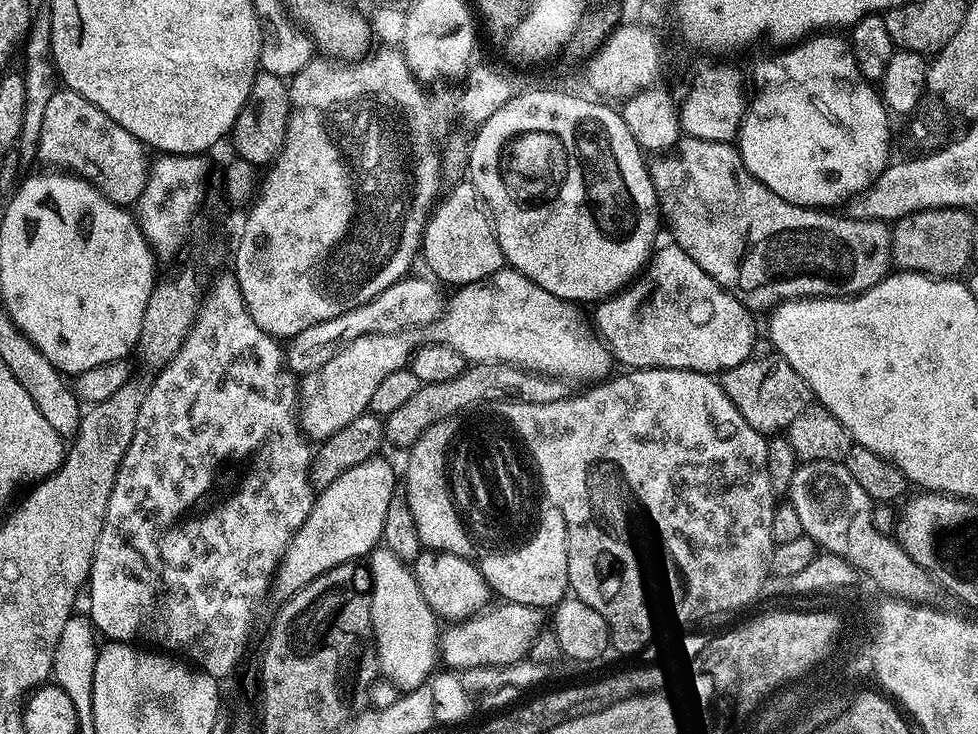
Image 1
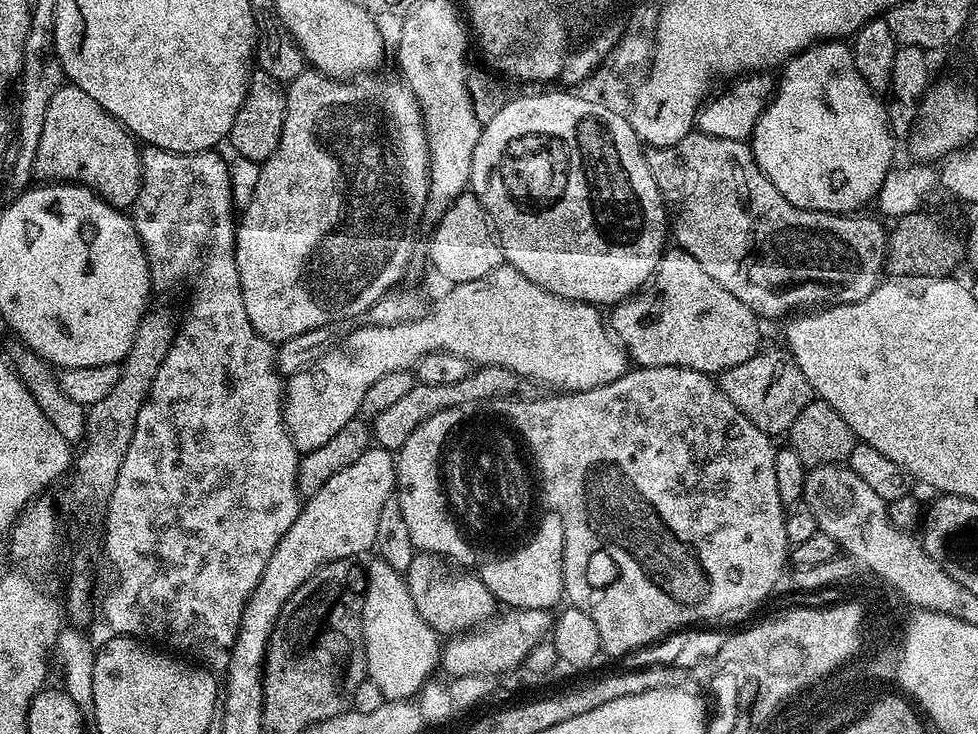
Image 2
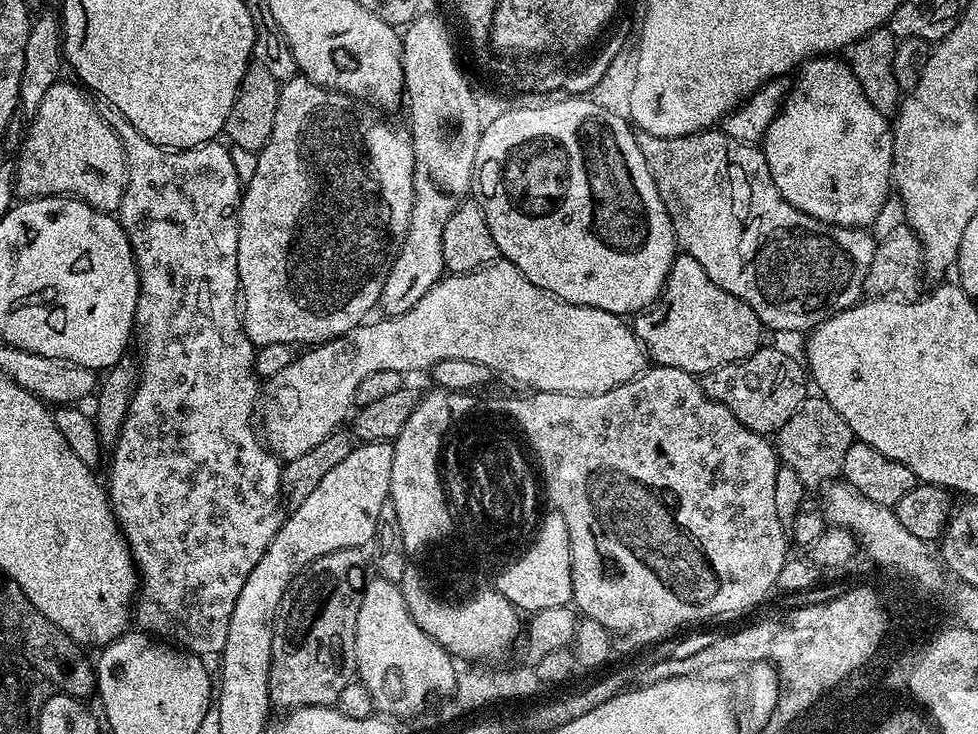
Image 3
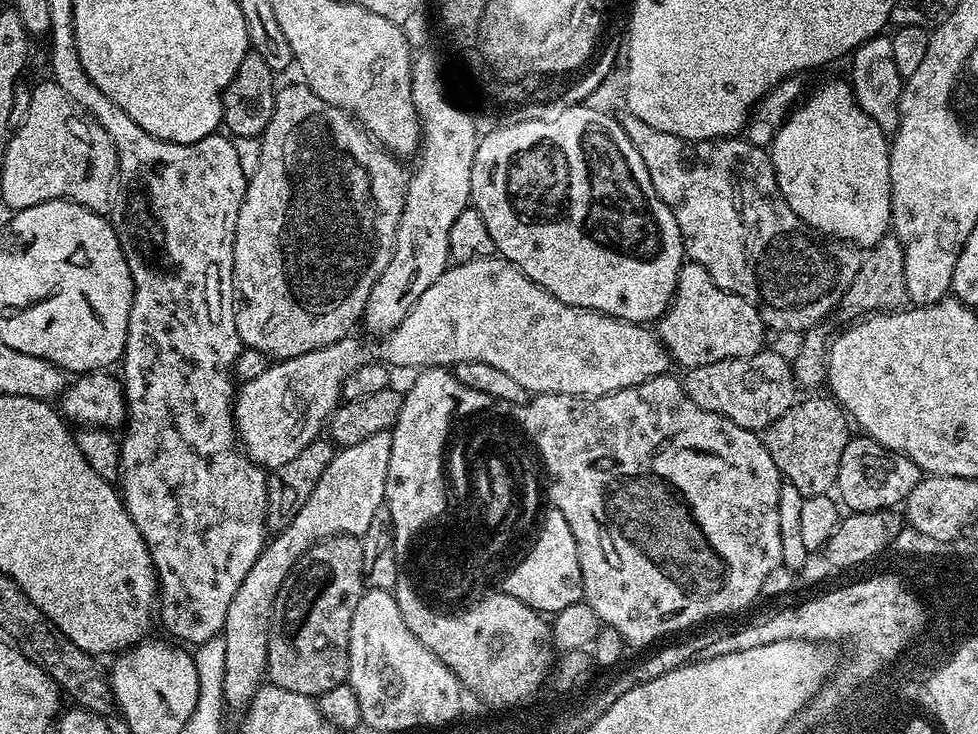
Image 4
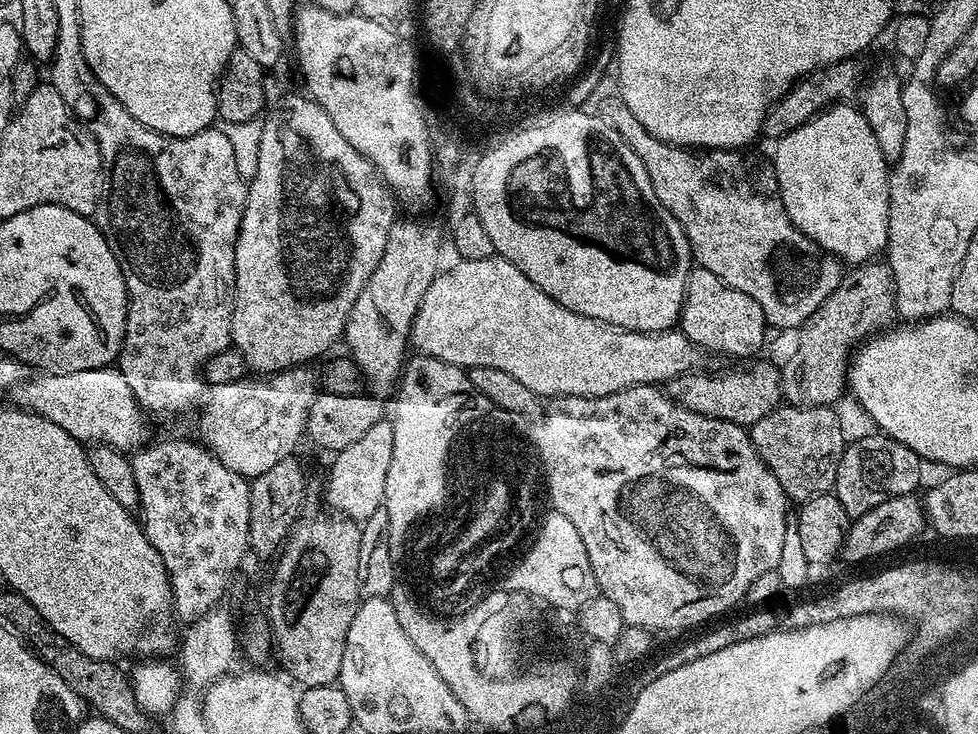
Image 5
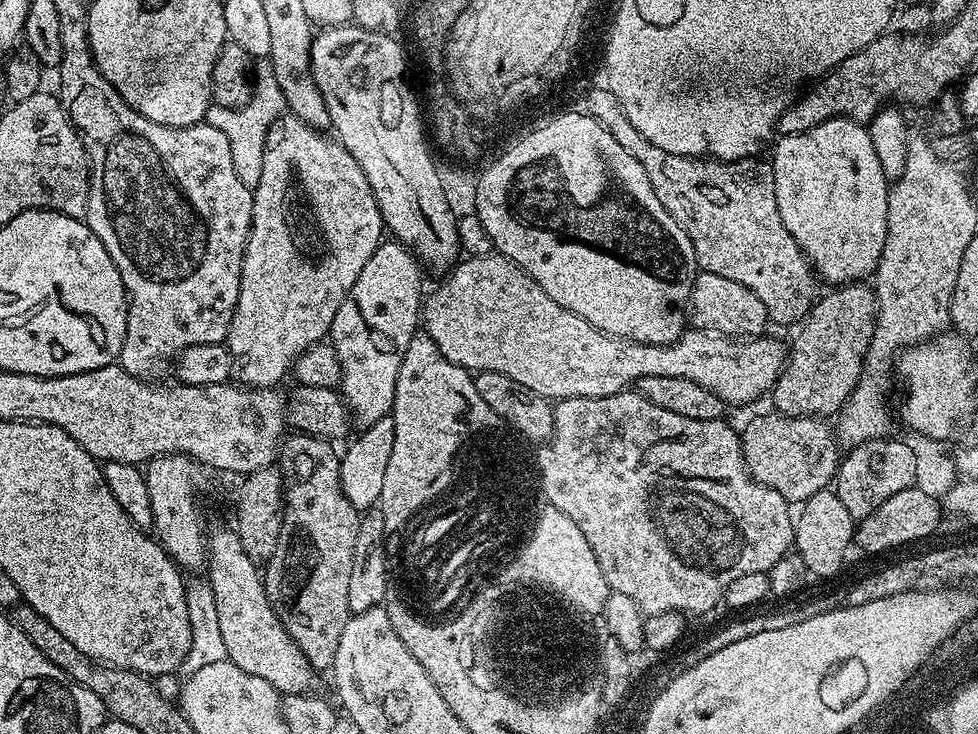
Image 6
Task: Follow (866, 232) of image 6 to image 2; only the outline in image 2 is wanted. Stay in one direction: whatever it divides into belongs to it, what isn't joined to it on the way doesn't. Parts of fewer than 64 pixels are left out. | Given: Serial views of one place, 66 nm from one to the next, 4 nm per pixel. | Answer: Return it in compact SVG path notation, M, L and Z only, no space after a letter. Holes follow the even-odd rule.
M840 40L817 42L793 56L783 65L782 71L780 84L778 80L772 99L764 107L750 137L754 162L774 184L774 190L778 190L786 202L799 208L852 214L863 209L860 208L863 204L871 205L886 174L894 167L892 151L896 144L892 141L888 112L866 78L858 74L851 47Z

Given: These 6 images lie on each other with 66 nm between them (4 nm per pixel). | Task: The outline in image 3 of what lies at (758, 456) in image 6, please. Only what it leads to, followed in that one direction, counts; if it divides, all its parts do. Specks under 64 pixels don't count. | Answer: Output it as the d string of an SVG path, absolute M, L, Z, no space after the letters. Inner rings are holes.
M809 398L774 436L774 447L780 464L798 470L805 489L819 489L825 482L835 481L843 473L846 450L854 442L850 426L823 398Z

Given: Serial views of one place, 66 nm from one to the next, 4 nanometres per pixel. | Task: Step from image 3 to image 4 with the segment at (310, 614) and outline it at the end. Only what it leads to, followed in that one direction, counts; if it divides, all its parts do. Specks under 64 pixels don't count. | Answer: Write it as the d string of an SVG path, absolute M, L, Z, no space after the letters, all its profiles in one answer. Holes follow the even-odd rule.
M331 536L328 540L317 540L315 546L306 550L302 558L292 567L286 582L276 595L276 601L272 607L272 629L268 632L268 671L267 679L273 685L284 687L286 690L294 691L311 698L319 698L334 690L334 686L345 683L348 679L348 647L350 646L350 622L354 622L354 609L366 591L366 577L364 575L364 541L359 536Z

